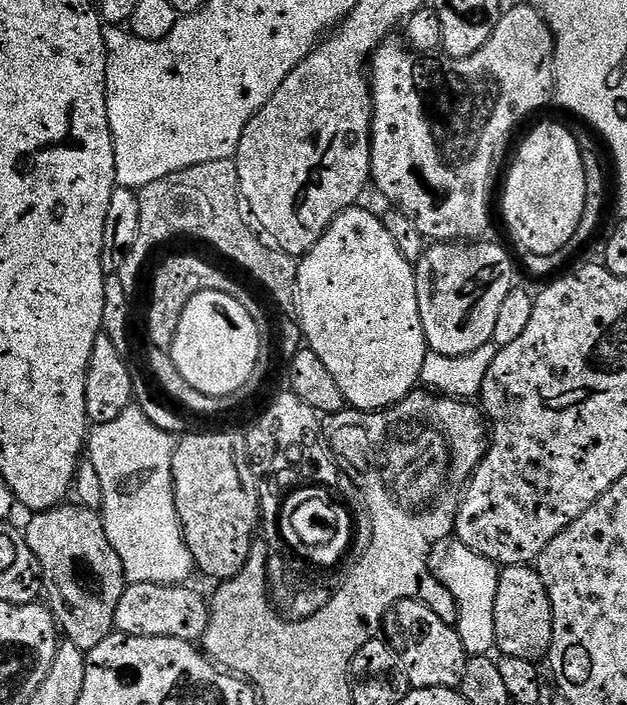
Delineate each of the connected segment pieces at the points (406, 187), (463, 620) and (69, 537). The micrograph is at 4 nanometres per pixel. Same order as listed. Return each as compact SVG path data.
M520 2L501 15L500 21L494 26L494 34L474 54L457 60L445 58L440 54L425 54L414 52L403 43L385 42L372 53L370 57L370 87L372 90L372 175L371 183L389 200L391 207L401 212L420 233L432 242L472 242L488 228L488 195L492 192L492 171L496 168L496 155L500 147L508 140L512 127L523 116L536 112L547 100L551 101L556 87L556 40L552 37L550 26L544 20L544 15L537 8L532 8L527 2Z
M452 542L447 545L447 548L448 553L444 556L444 565L438 568L438 572L446 590L450 590L450 594L458 606L458 622L454 627L462 638L462 646L469 656L489 655L496 648L494 614L489 608L494 602L494 598L498 598L501 569L486 557L467 548L465 544Z
M65 502L45 512L37 512L31 519L23 533L40 566L42 592L46 597L47 607L51 608L63 639L74 642L74 646L78 646L86 654L91 648L98 646L98 642L113 635L116 627L114 610L118 610L118 598L122 598L126 587L122 558L118 558L118 550L110 546L103 515L95 508L85 508L79 502Z

